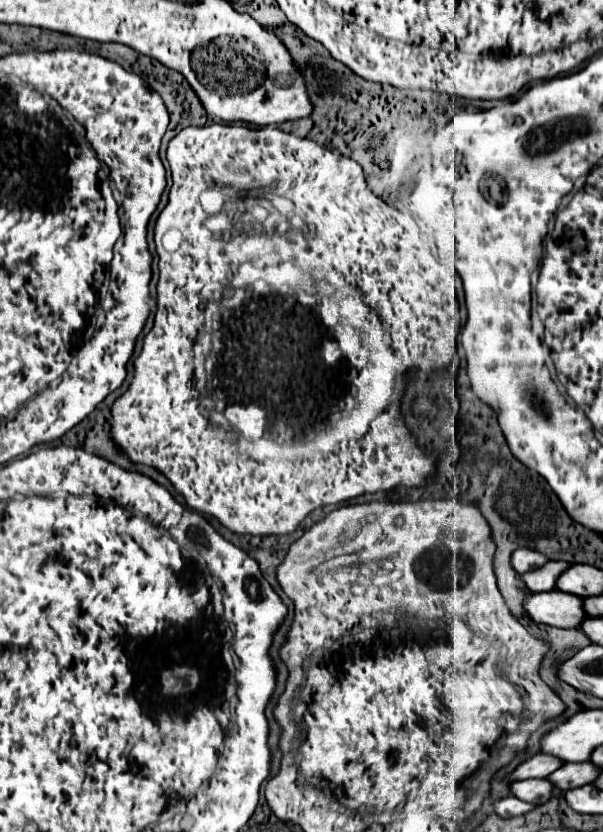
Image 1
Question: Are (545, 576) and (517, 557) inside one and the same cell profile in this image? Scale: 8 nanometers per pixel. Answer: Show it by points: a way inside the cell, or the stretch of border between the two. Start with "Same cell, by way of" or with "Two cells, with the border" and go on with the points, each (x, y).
Two cells, with the border (519, 574), (526, 573), (527, 571), (532, 571), (533, 569), (537, 569), (537, 567), (542, 567), (545, 563), (547, 563), (547, 561), (550, 558)

